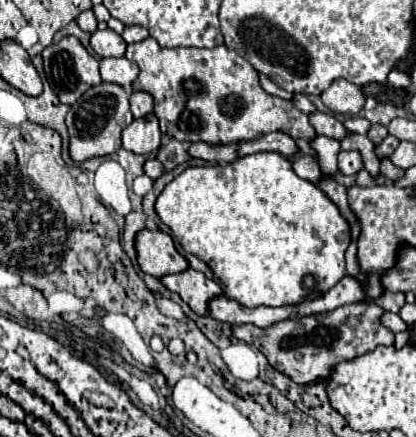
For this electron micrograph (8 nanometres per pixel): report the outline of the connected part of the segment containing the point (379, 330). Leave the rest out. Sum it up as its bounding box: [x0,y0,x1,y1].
[234,302,394,386]

